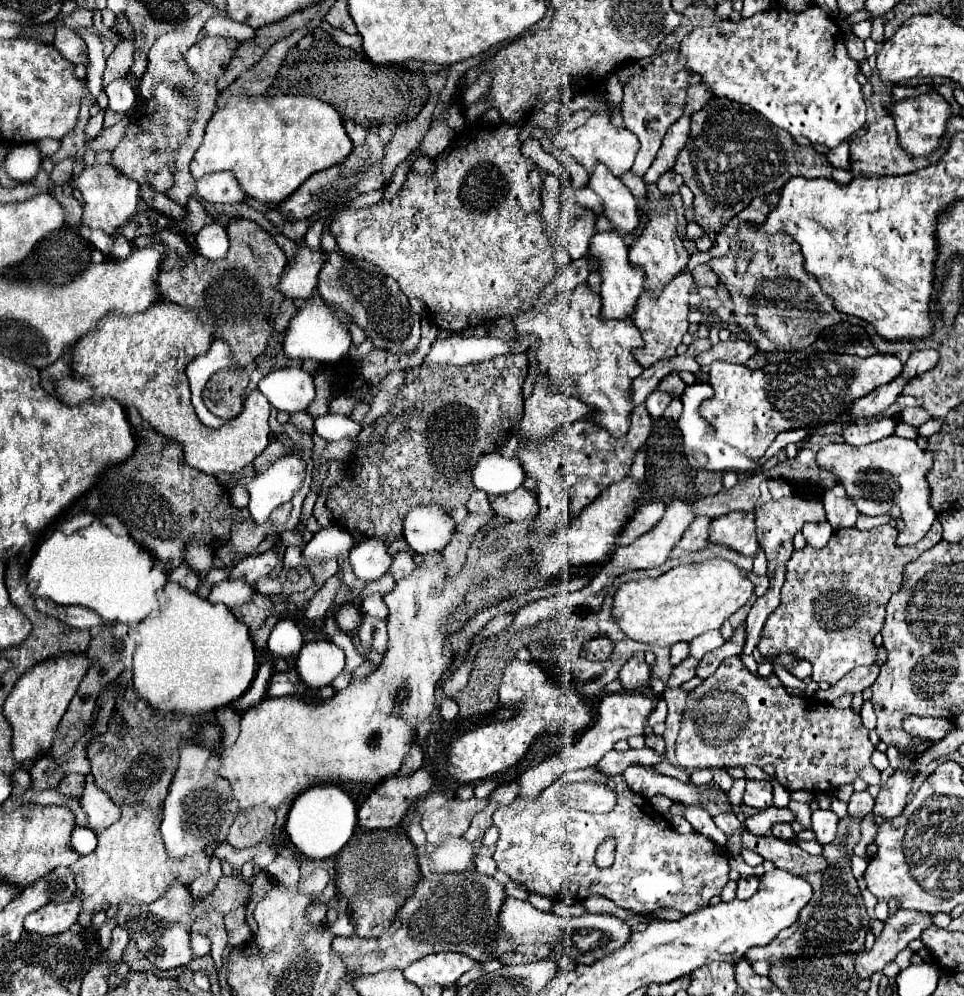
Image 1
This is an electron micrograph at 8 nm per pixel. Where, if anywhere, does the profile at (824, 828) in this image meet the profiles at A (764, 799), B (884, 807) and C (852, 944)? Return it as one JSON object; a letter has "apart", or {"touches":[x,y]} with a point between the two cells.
{"A":"apart","B":"apart","C":{"touches":[835,834]}}

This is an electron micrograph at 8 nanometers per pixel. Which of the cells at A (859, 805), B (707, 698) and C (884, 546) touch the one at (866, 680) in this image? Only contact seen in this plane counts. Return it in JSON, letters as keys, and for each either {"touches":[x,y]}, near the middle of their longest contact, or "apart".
{"A":"apart","B":{"touches":[821,701]},"C":{"touches":[852,669]}}

